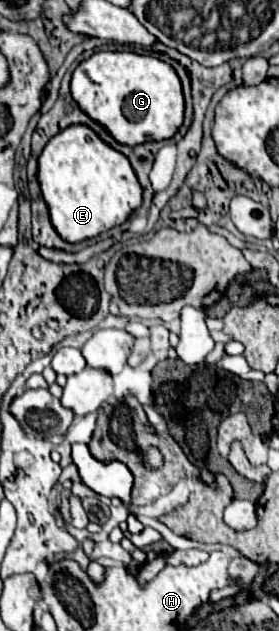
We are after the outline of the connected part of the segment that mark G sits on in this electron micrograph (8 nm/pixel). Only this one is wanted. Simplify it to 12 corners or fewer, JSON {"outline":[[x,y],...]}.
{"outline":[[99,51],[73,71],[81,111],[121,145],[183,125],[181,81],[151,55]]}

